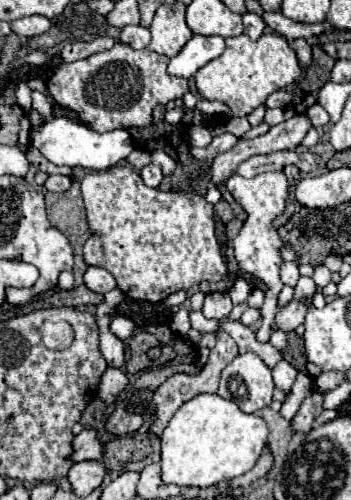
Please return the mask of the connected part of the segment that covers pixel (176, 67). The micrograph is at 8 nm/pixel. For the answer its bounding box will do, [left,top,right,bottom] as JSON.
[169,34,225,78]

